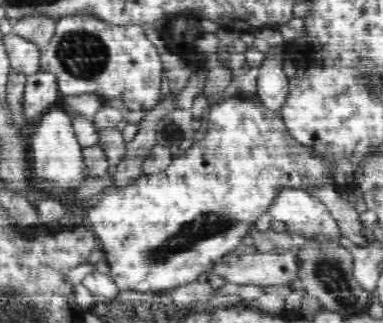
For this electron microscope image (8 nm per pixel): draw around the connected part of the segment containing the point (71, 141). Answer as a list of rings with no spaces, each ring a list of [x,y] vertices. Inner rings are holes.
[[[60,102],[50,108],[46,114],[38,118],[32,132],[32,145],[30,146],[30,164],[32,165],[32,176],[41,178],[52,187],[79,186],[89,174],[86,163],[83,161],[83,147],[80,146],[72,127],[72,114],[63,112]]]

